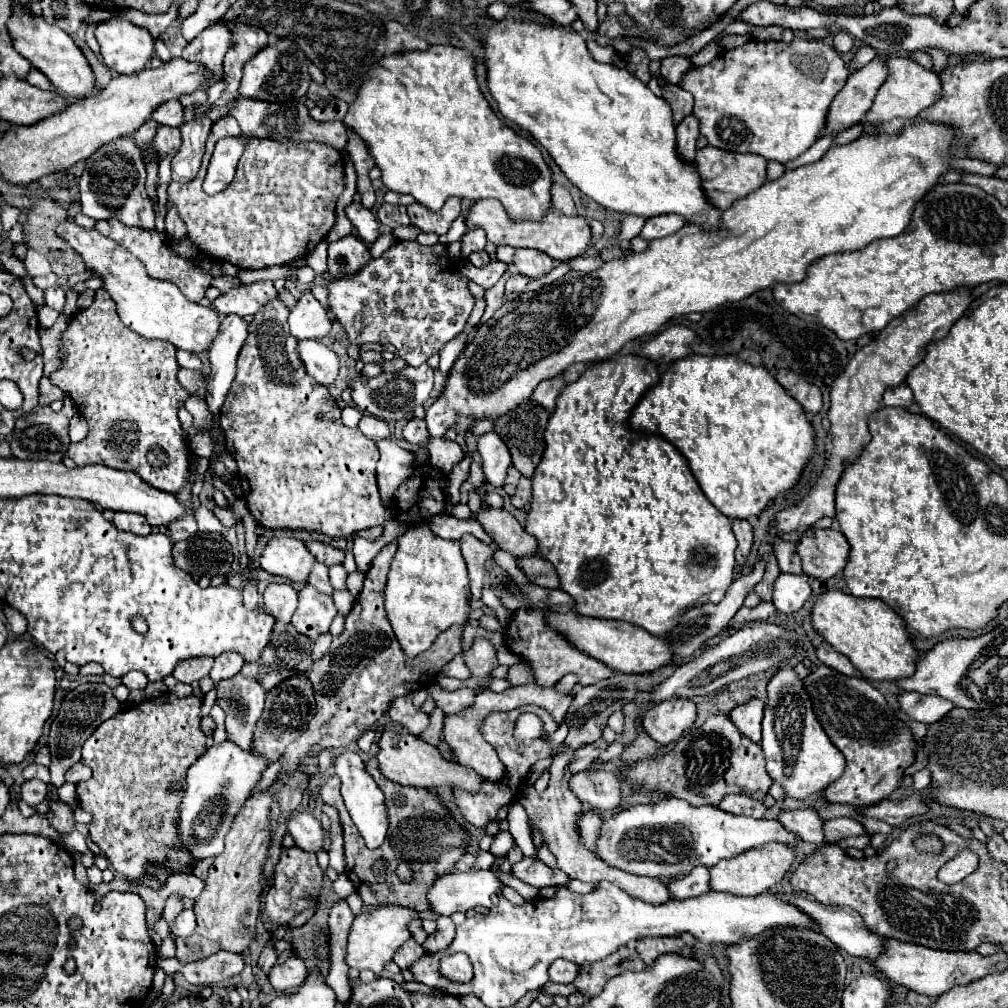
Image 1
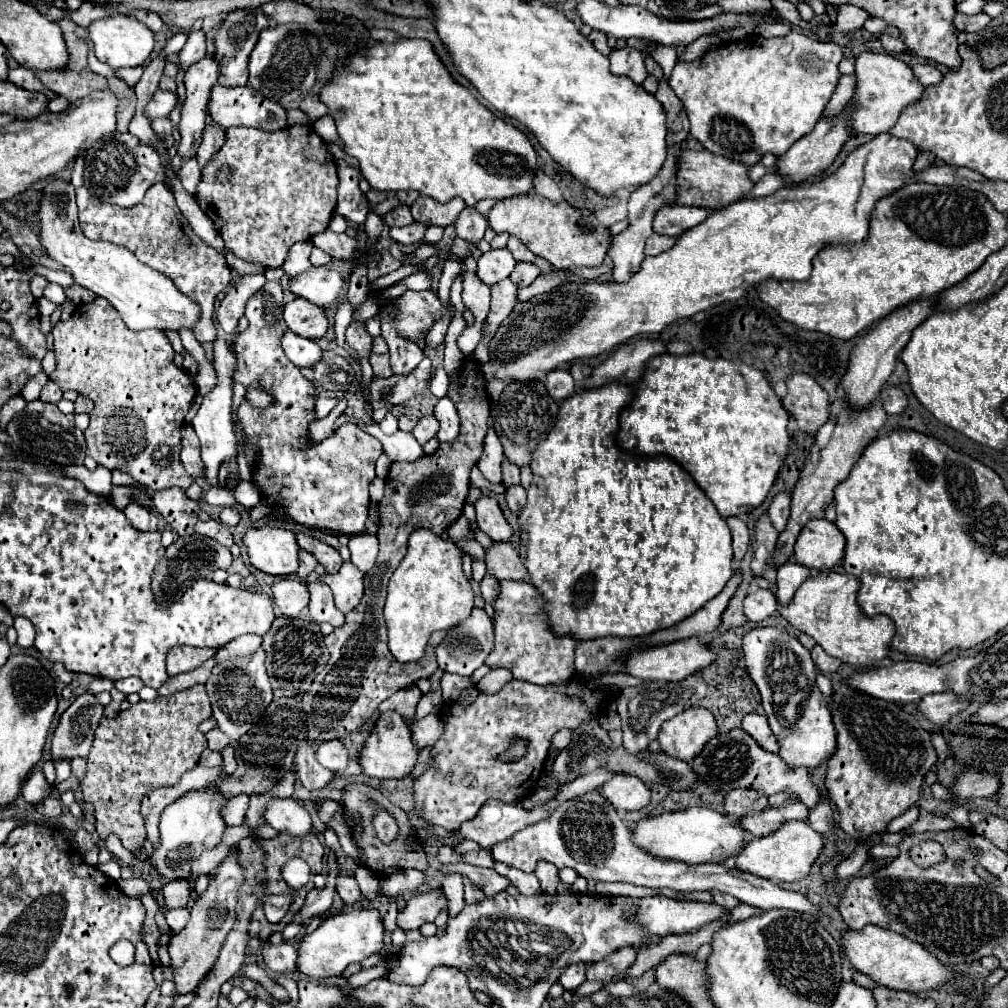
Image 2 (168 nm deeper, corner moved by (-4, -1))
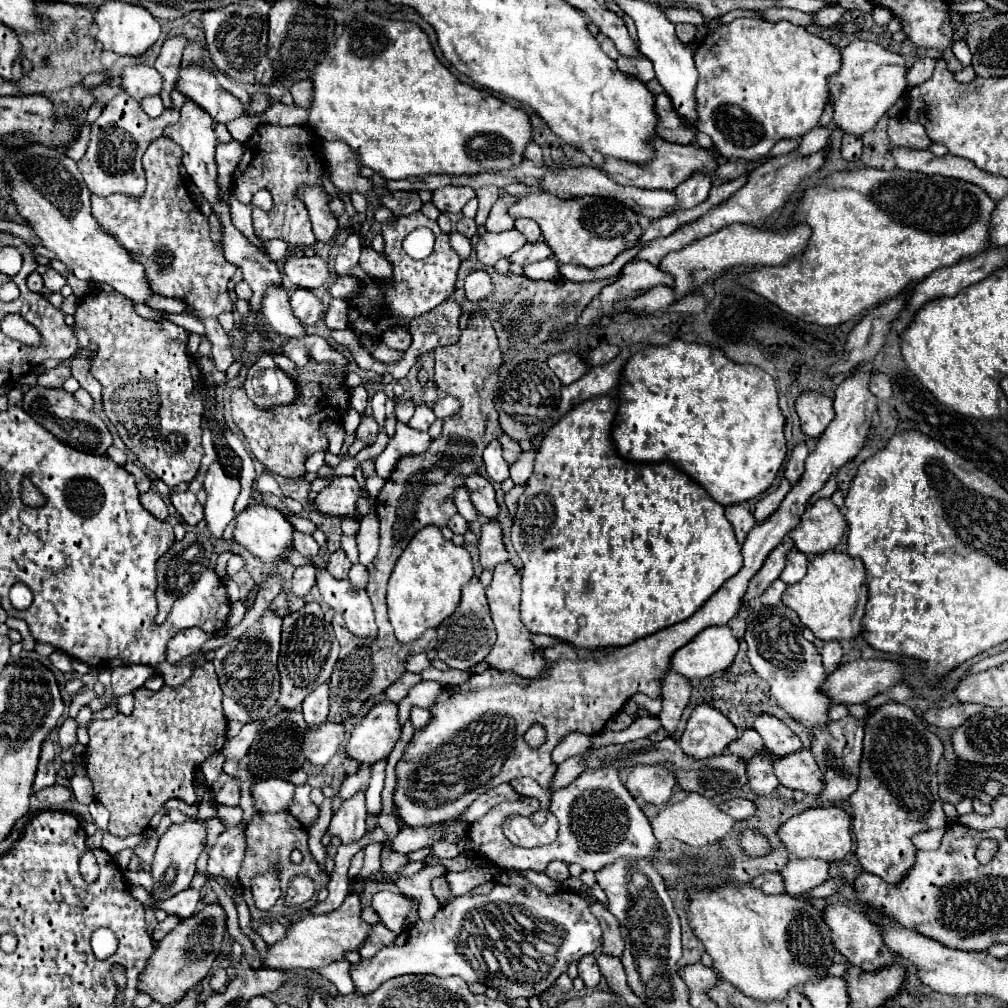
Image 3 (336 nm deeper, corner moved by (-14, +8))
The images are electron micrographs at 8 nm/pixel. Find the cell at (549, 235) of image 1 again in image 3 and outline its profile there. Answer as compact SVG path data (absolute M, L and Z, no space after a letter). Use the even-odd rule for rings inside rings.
M534 192L526 198L520 198L510 208L510 216L536 220L544 242L552 248L560 262L584 266L590 270L610 264L620 252L628 248L640 246L642 236L642 226L638 224L638 216L630 206L622 206L620 202L598 196L560 200L548 192Z

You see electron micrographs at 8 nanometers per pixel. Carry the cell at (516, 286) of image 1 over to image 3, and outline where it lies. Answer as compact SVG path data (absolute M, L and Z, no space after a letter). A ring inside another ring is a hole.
M538 240L536 244L524 244L524 248L520 248L520 252L514 252L514 256L510 258L512 262L520 264L520 266L526 266L526 264L532 264L532 262L538 262L538 260L544 260L552 256L552 250L548 248L548 244L544 240Z

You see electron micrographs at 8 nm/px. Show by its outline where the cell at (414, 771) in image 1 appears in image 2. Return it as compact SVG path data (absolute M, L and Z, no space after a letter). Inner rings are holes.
M394 711L382 713L360 753L364 775L378 777L378 779L404 779L412 775L412 769L416 767L416 759L418 759L418 747L414 745L414 739L410 737L408 723Z

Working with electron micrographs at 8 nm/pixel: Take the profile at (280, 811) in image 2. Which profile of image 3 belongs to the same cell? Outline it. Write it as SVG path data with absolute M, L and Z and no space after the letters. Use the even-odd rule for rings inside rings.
M258 780L250 786L254 808L258 812L284 812L294 794L294 786L286 780Z

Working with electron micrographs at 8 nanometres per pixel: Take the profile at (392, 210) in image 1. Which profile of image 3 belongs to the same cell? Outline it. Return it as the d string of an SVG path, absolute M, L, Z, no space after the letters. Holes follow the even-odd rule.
M392 192L380 196L382 206L392 210L394 216L408 216L412 212L418 212L422 208L422 200L418 192Z

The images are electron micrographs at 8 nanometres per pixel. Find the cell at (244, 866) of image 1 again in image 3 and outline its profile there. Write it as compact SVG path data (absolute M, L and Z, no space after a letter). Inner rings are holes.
M206 904L200 914L182 920L164 940L156 942L152 956L138 980L138 990L148 994L154 1002L174 1006L192 986L208 976L212 962L220 950L226 930L226 912L218 904Z

